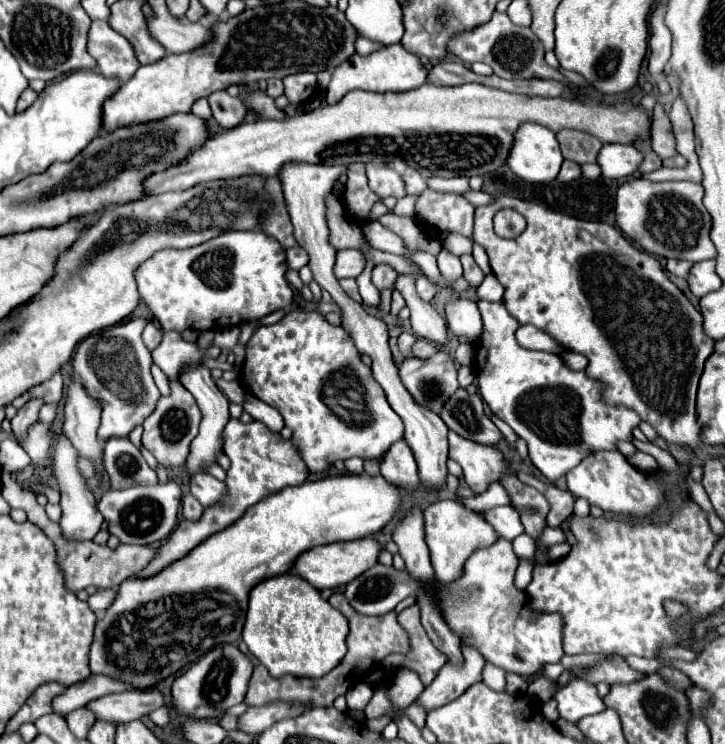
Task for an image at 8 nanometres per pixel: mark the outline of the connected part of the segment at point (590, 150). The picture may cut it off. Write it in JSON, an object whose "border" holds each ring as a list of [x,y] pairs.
{"border":[[[562,129],[556,133],[556,139],[560,143],[564,159],[570,159],[578,165],[594,163],[596,155],[602,147],[598,137],[586,135],[584,131],[576,131],[576,129]]]}

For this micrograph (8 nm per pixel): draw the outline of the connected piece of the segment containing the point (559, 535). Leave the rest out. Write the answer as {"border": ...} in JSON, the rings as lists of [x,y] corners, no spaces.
{"border":[[[545,526],[542,535],[536,539],[536,544],[537,546],[551,546],[565,540],[565,534],[561,528],[553,529]]]}

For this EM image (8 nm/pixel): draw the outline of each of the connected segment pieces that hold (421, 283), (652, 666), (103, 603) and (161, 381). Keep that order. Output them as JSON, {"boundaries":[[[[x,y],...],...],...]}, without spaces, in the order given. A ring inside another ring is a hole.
{"boundaries":[[[[426,277],[416,279],[416,289],[418,289],[418,293],[422,295],[424,301],[430,301],[430,299],[436,295],[436,291],[438,291],[438,289],[432,285],[432,281],[426,279]]],[[[630,655],[624,657],[624,661],[626,661],[632,669],[636,669],[636,671],[640,671],[640,673],[644,673],[644,675],[656,673],[656,671],[660,669],[660,661],[658,661],[658,659],[646,659],[636,655]]],[[[114,587],[114,589],[98,589],[94,595],[88,597],[88,605],[90,605],[90,609],[92,609],[94,613],[102,613],[102,611],[106,611],[106,609],[114,603],[116,593],[118,593],[116,587]]],[[[152,365],[152,379],[154,379],[156,387],[160,389],[160,393],[162,395],[168,395],[168,377],[156,365]]]]}

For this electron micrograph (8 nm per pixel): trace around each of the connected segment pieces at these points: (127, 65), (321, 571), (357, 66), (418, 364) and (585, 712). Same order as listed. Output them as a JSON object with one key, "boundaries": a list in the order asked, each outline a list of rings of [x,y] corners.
{"boundaries":[[[[92,21],[88,31],[88,53],[96,59],[98,69],[104,75],[116,77],[120,83],[126,83],[140,67],[132,45],[112,27],[108,27],[106,21]]],[[[372,537],[356,539],[356,541],[340,541],[330,545],[314,547],[298,557],[298,561],[292,567],[292,573],[304,577],[308,583],[312,583],[316,589],[334,589],[340,585],[346,585],[348,581],[356,579],[360,573],[368,571],[368,567],[374,567],[378,563],[380,555],[380,543]]],[[[400,43],[388,45],[376,53],[370,53],[366,57],[354,53],[348,61],[344,61],[340,67],[332,71],[332,81],[326,89],[326,101],[338,103],[348,91],[362,89],[362,91],[374,91],[374,93],[386,93],[386,91],[410,91],[426,83],[426,69],[420,63],[420,59],[414,53],[408,53]]],[[[438,351],[428,359],[404,359],[398,375],[412,399],[434,413],[440,413],[442,405],[460,387],[454,361],[446,351]]],[[[570,679],[566,687],[554,693],[558,701],[560,717],[572,723],[578,723],[582,717],[602,713],[606,707],[596,691],[596,687],[582,679]]]]}

